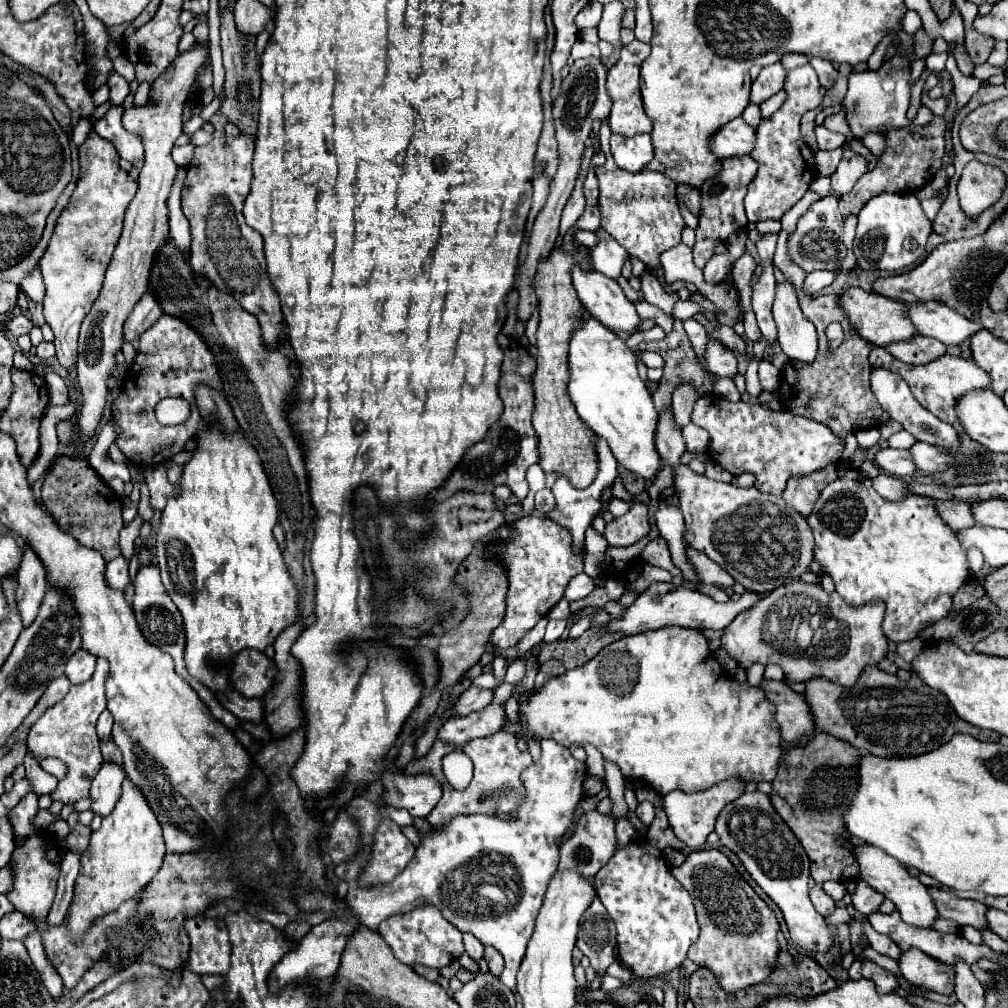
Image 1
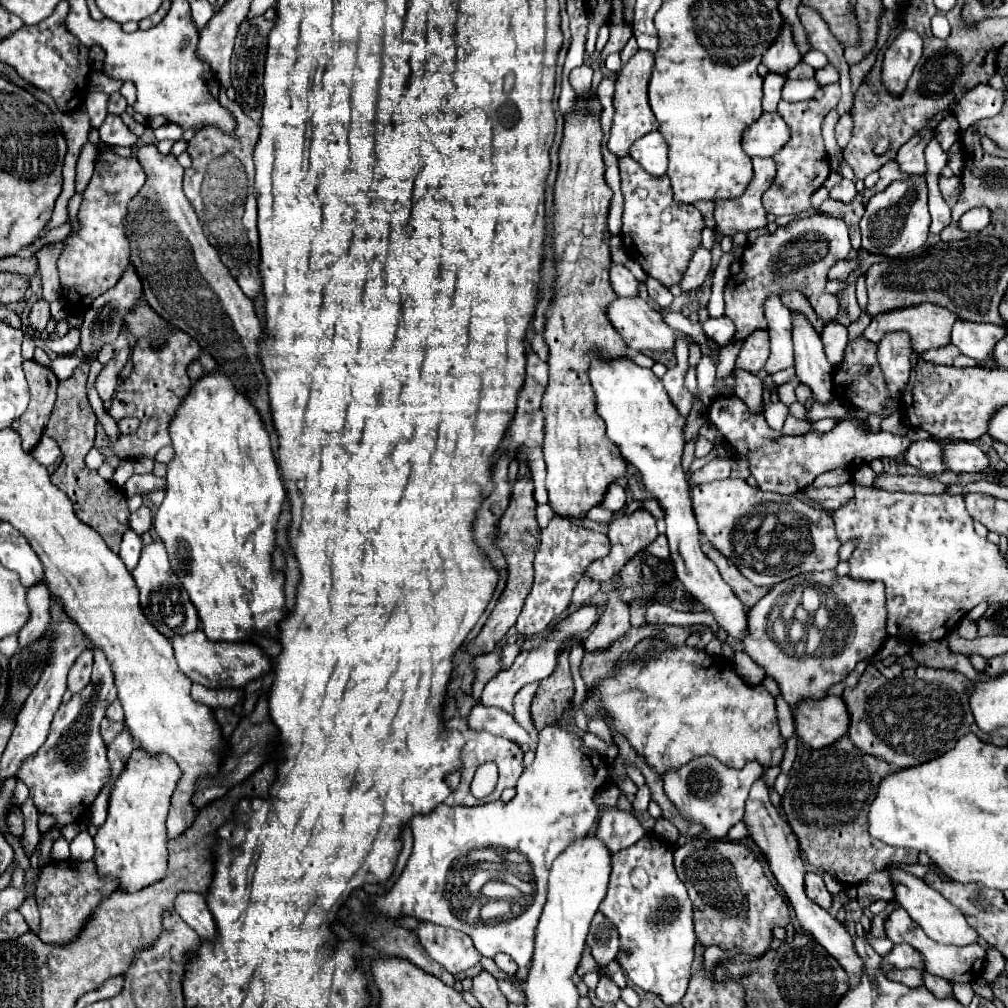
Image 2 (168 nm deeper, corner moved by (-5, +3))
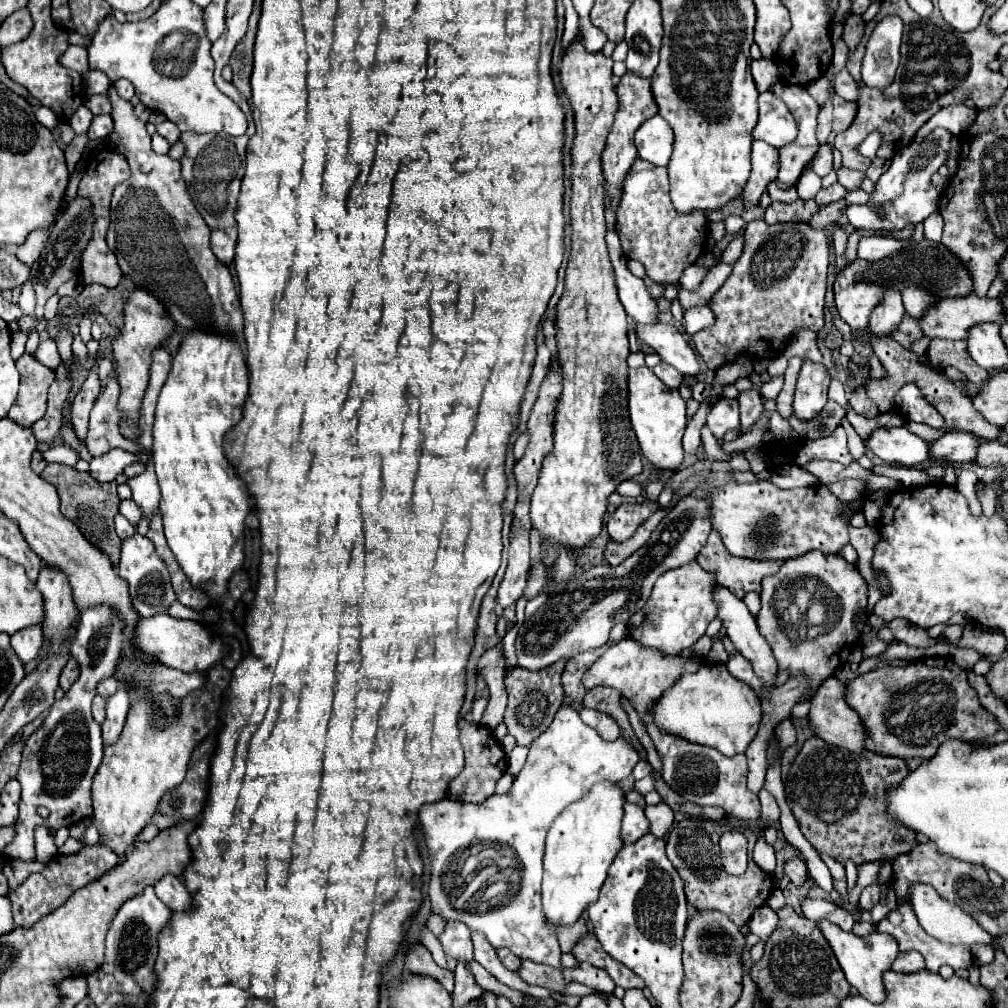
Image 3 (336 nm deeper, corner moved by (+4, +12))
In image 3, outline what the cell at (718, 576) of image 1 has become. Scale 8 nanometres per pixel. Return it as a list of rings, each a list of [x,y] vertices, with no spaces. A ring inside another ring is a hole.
[[[713,530],[707,544],[701,548],[697,562],[715,572],[721,586],[731,590],[737,598],[743,598],[747,592],[761,592],[761,580],[767,574],[775,574],[781,568],[781,560],[745,560],[731,556],[721,542],[721,536]]]

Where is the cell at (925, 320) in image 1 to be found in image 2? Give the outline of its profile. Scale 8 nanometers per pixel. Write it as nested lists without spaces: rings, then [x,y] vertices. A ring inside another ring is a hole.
[[[958,319],[952,329],[952,343],[960,349],[960,353],[976,359],[986,361],[992,357],[994,343],[1002,339],[1006,333],[1006,327],[998,327],[994,323],[972,323]]]

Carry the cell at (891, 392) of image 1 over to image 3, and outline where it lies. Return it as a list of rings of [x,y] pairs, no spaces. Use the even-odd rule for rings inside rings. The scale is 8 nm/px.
[[[889,290],[889,292],[885,292],[885,300],[881,300],[881,304],[877,304],[877,308],[873,308],[869,328],[877,336],[889,336],[901,322],[903,314],[905,314],[905,308],[901,302],[901,292]]]

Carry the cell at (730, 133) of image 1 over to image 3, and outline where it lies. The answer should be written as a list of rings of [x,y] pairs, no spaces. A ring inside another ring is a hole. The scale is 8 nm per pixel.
[[[773,92],[759,94],[759,122],[753,128],[753,140],[763,140],[775,148],[783,148],[797,138],[797,122]]]

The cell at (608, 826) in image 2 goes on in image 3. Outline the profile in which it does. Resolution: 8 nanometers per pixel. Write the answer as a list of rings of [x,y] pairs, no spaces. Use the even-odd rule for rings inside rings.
[[[625,804],[625,816],[623,816],[623,826],[621,826],[621,836],[625,844],[631,844],[639,840],[639,836],[649,834],[649,820],[637,804]]]

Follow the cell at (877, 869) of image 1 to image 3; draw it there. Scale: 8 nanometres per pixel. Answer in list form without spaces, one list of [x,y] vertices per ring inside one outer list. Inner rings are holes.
[[[915,884],[911,888],[911,906],[921,922],[921,926],[925,928],[927,934],[931,934],[933,938],[947,942],[947,944],[991,944],[993,936],[989,936],[989,932],[985,932],[967,912],[963,912],[961,908],[957,908],[957,904],[951,904],[947,900],[943,900],[935,888],[929,888],[927,884]]]

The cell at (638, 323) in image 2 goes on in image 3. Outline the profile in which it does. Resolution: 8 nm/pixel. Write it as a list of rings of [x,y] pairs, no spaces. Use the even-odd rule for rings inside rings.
[[[633,322],[633,328],[637,330],[637,336],[651,346],[663,362],[675,366],[683,376],[699,376],[701,366],[695,356],[695,350],[685,342],[683,334],[673,326],[673,324],[653,324],[653,326],[643,326]]]

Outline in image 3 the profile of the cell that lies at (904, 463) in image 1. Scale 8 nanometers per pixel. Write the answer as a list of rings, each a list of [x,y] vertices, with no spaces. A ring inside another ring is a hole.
[[[947,432],[943,438],[931,444],[931,456],[949,462],[973,462],[981,438],[975,438],[969,432]]]

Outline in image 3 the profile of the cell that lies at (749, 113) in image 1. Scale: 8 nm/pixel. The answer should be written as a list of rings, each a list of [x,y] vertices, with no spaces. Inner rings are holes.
[[[767,58],[751,60],[751,74],[753,74],[753,80],[755,80],[759,92],[769,90],[771,84],[781,80],[781,76],[777,72],[777,64],[773,64],[773,60],[767,60]]]

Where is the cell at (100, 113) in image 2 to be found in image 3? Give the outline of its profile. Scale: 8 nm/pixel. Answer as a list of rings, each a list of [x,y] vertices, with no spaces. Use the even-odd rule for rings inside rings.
[[[81,106],[81,108],[73,114],[73,118],[69,120],[69,124],[71,124],[71,128],[75,130],[75,134],[85,134],[87,128],[89,128],[89,124],[91,124],[91,120],[93,120],[91,110],[89,110],[87,106]]]

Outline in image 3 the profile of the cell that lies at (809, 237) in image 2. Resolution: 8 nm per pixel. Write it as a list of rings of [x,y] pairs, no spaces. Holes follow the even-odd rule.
[[[763,220],[749,222],[745,228],[745,250],[735,262],[727,282],[709,302],[715,324],[691,336],[707,368],[715,372],[741,356],[773,360],[799,330],[819,332],[825,324],[823,298],[829,248],[829,232],[813,230],[803,222],[783,222],[775,226]]]

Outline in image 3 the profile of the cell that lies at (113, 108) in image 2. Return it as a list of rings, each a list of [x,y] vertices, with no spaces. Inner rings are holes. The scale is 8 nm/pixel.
[[[105,94],[87,98],[85,106],[87,106],[93,114],[109,114],[109,112],[111,112],[111,104],[109,104],[109,98],[107,98]]]

